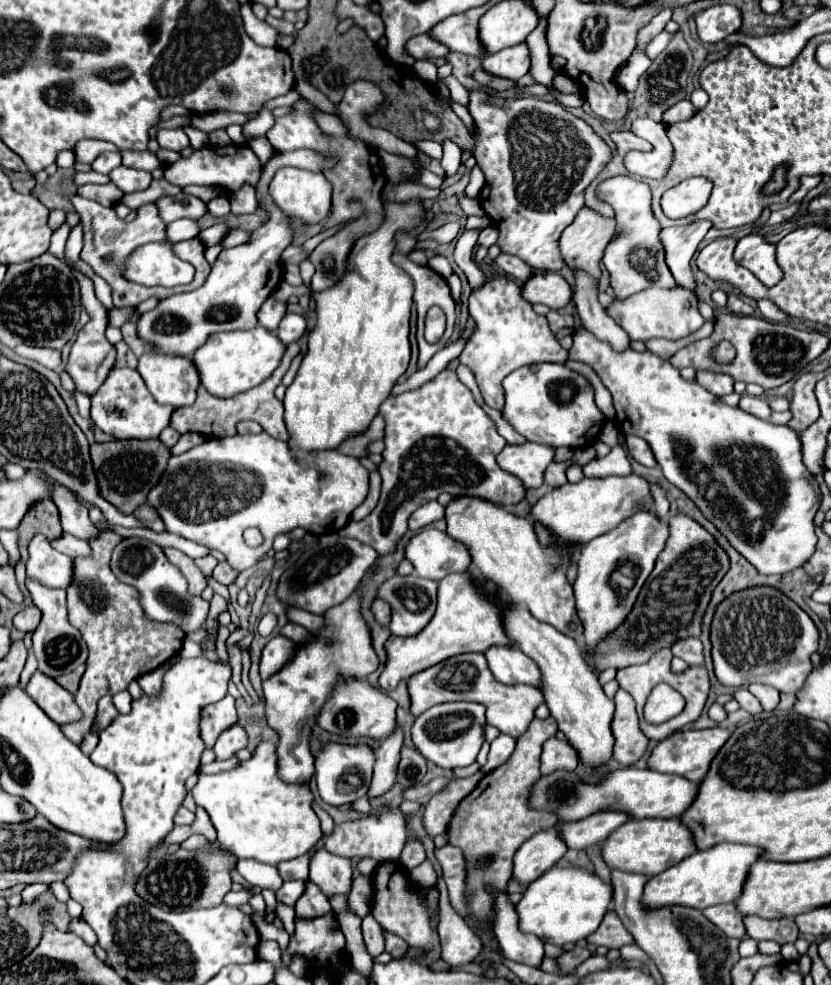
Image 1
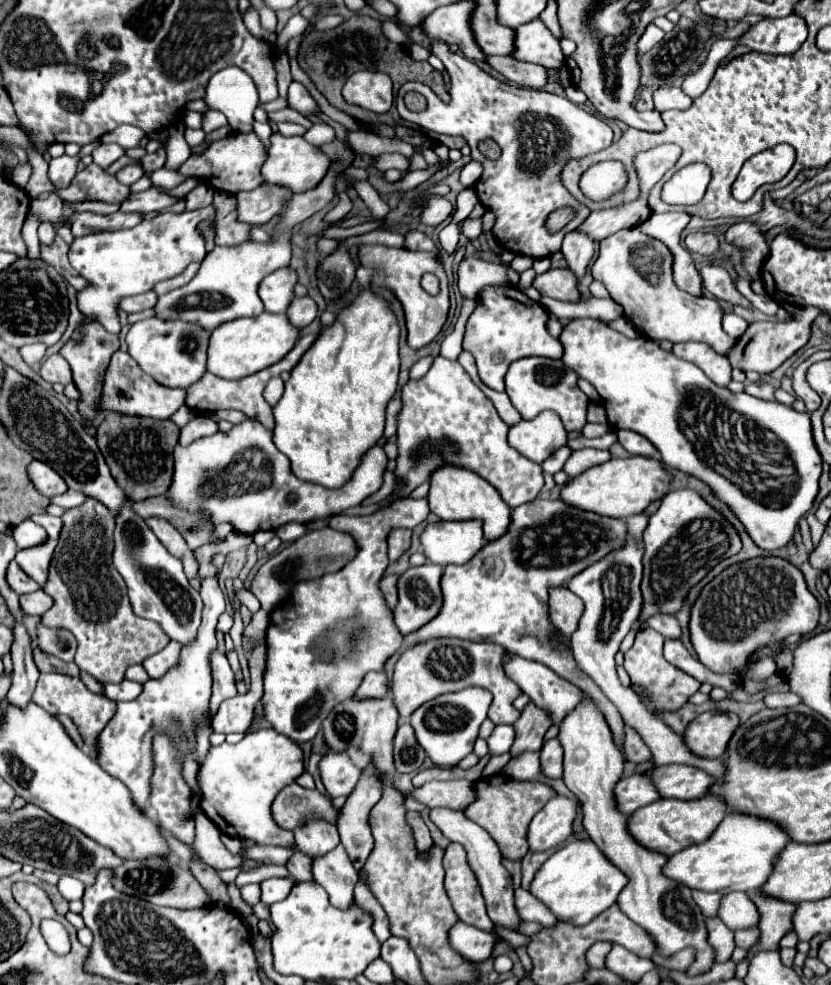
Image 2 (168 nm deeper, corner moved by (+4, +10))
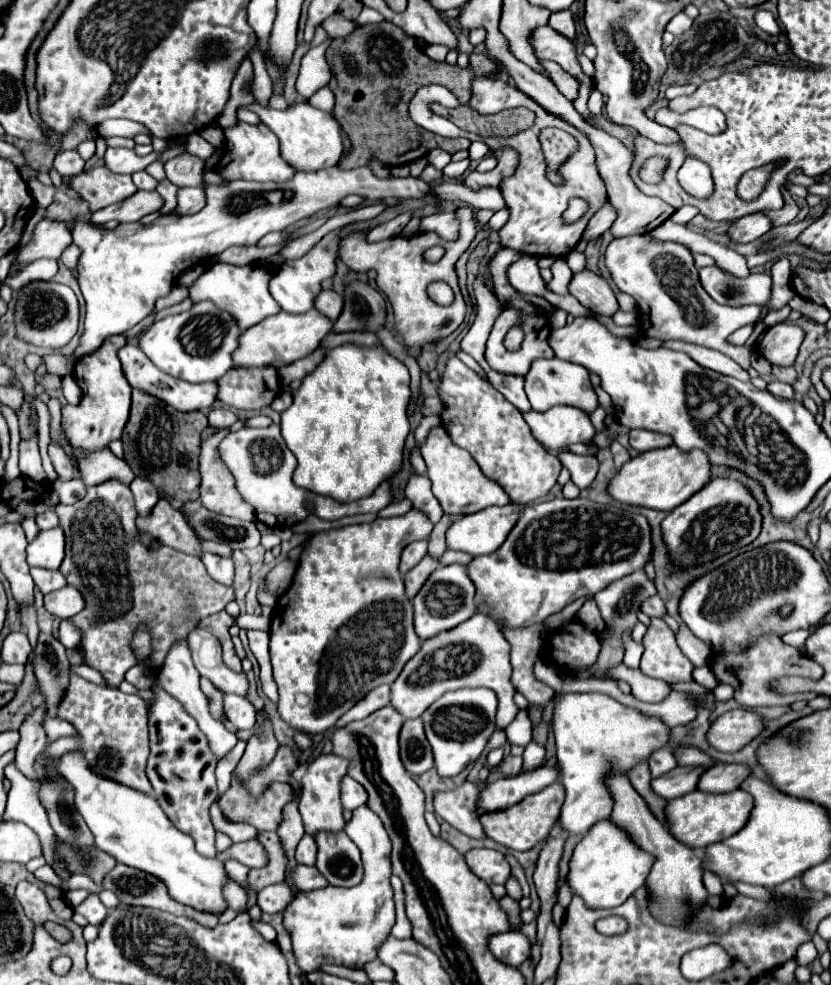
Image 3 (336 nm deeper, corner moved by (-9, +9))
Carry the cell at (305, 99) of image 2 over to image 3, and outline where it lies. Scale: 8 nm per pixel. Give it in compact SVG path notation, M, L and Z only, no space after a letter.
M330 38L316 46L316 48L310 48L306 52L306 56L302 58L302 64L300 64L300 74L298 74L298 80L296 80L296 90L298 94L302 94L306 100L316 94L322 86L328 84L330 80L330 66L326 64L326 58L324 58L324 52L330 44Z

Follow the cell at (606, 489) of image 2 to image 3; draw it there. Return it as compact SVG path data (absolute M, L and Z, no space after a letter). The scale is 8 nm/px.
M676 446L664 450L648 450L628 460L618 474L608 482L608 496L620 504L652 508L652 510L674 510L680 502L686 502L710 480L710 464L704 452L680 452Z

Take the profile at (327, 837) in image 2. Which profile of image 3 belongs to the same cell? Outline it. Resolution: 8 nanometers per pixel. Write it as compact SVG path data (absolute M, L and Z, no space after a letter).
M322 754L316 758L302 780L302 798L298 804L304 830L308 834L316 834L318 830L328 830L328 832L342 832L346 820L342 818L342 804L340 804L340 778L346 774L348 762L344 758L338 758L334 754Z

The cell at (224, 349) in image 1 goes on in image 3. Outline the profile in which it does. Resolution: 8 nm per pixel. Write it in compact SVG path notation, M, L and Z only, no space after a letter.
M308 310L306 314L288 314L278 312L274 316L264 318L260 324L244 330L238 338L238 348L232 352L232 360L236 368L260 368L260 366L284 366L292 364L308 354L312 354L320 340L330 332L332 322L322 316L318 310Z

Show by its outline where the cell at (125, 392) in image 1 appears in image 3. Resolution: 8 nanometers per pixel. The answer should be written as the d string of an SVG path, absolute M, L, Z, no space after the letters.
M124 346L118 354L122 358L122 368L126 374L126 380L132 388L140 388L144 394L154 396L162 402L166 402L168 406L172 406L178 412L192 412L192 410L206 410L216 402L216 382L202 382L202 384L190 384L184 380L176 380L164 372L160 372L150 360L148 356L144 356L144 352L140 352L138 346Z

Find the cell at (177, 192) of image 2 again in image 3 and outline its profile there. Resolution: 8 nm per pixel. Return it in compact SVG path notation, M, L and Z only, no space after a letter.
M162 180L162 182L156 186L156 192L164 198L164 210L160 210L160 212L162 212L162 214L172 212L172 208L176 206L176 194L178 194L178 188L176 188L170 180Z

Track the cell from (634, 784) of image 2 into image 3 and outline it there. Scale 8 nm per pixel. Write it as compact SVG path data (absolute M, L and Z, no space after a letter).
M676 766L672 772L652 778L650 786L652 792L664 800L680 798L692 790L696 790L696 776L700 776L704 768L692 768L692 766Z

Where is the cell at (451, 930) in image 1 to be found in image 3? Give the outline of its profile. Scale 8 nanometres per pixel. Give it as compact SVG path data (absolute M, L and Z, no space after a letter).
M508 930L488 936L488 950L504 964L520 966L530 956L530 942L522 932Z

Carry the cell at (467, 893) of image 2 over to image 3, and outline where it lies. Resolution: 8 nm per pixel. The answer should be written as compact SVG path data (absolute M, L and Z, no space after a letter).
M474 848L464 854L468 868L484 880L488 886L492 884L506 884L510 878L510 866L502 852L492 848Z

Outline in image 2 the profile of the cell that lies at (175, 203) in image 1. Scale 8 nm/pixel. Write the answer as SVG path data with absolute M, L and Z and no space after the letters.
M155 187L143 191L143 193L129 193L129 197L121 203L121 211L125 213L151 213L151 211L163 211L167 207L171 207L177 199L165 195L165 193L159 193Z

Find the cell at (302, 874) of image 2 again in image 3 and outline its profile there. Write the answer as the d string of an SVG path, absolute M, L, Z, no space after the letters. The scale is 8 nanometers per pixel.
M304 834L304 838L298 842L298 848L296 848L294 858L296 858L298 864L314 866L316 864L316 852L318 852L318 848L316 848L314 838L308 836L308 834Z

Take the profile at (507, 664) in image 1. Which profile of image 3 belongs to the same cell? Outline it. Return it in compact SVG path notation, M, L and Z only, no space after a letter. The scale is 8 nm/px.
M560 694L554 698L552 730L556 736L558 764L560 764L560 782L566 788L566 800L562 804L558 822L560 828L570 834L586 834L596 822L604 820L612 812L612 798L606 786L602 784L604 776L620 768L628 772L638 760L668 742L670 728L660 718L648 718L636 708L622 706L608 694Z

